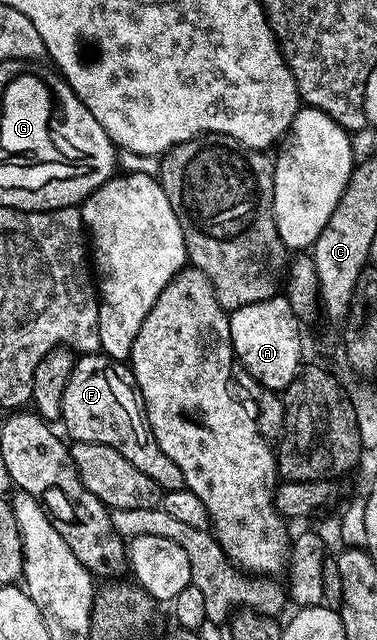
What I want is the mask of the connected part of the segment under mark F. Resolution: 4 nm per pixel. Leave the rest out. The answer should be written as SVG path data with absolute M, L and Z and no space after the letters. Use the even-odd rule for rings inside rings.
M103 354L81 355L70 374L70 382L66 382L66 394L62 394L60 420L73 436L73 441L94 442L118 450L126 462L138 466L142 474L154 478L164 492L184 488L182 470L178 470L171 458L166 458L162 446L158 446L152 437L140 394L136 391L136 379L127 363L111 360Z

